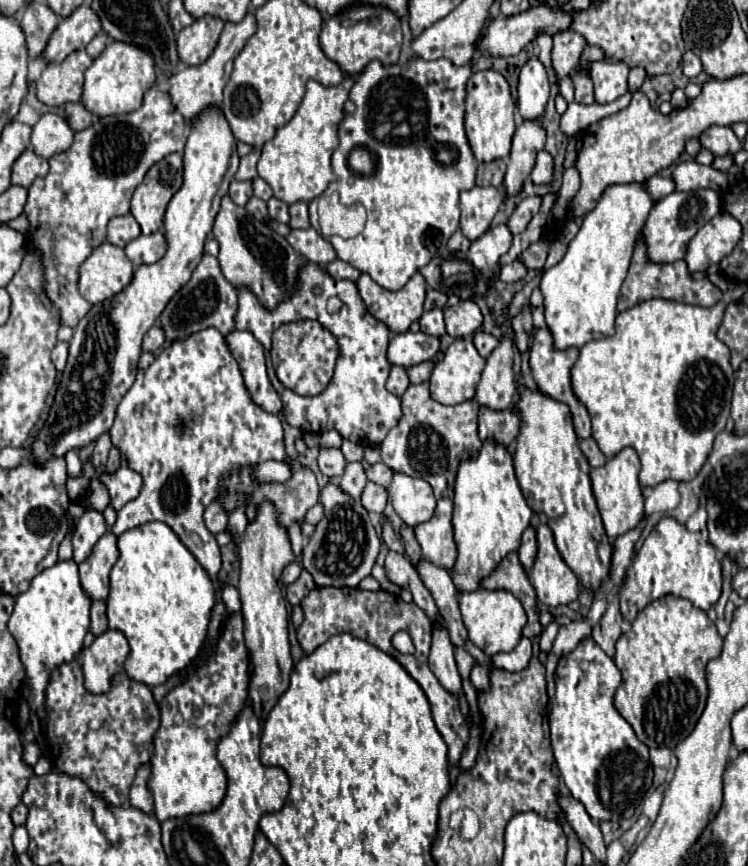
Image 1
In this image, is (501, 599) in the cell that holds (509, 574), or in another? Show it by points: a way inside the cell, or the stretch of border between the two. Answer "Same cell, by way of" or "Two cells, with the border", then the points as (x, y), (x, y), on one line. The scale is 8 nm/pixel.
Two cells, with the border (480, 587), (485, 590), (507, 590), (507, 592), (511, 592), (515, 598), (521, 601), (528, 618), (522, 631), (522, 637)

